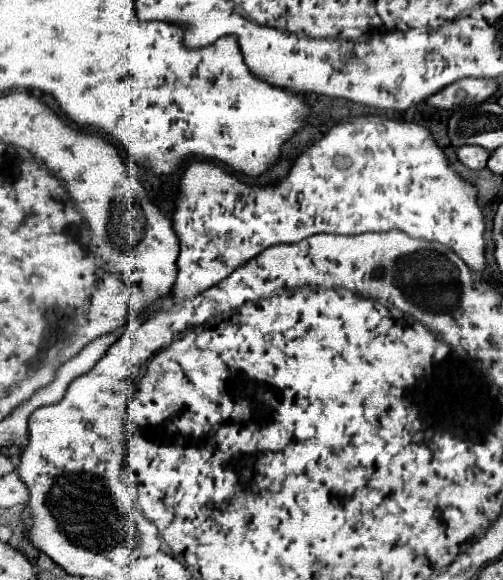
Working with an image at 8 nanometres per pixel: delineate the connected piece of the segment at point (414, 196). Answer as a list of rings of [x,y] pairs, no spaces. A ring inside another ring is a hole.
[[[356,116],[356,118],[348,118],[342,120],[340,124],[336,124],[327,134],[317,142],[308,146],[298,158],[296,164],[292,164],[290,172],[280,180],[280,184],[264,184],[264,186],[252,186],[242,182],[234,172],[224,170],[222,166],[218,166],[216,162],[210,160],[192,160],[186,170],[180,176],[178,182],[178,194],[174,200],[174,228],[180,236],[180,272],[178,272],[178,280],[174,284],[172,290],[172,300],[174,302],[186,302],[190,298],[194,298],[198,292],[208,290],[212,284],[222,282],[226,276],[230,276],[238,266],[242,266],[244,262],[248,262],[250,258],[254,258],[256,254],[260,254],[262,250],[266,250],[268,246],[274,244],[292,244],[292,242],[300,242],[312,234],[362,234],[362,232],[390,232],[390,230],[400,230],[406,232],[412,238],[422,238],[422,240],[432,240],[432,242],[440,242],[444,246],[448,246],[450,250],[454,250],[472,272],[482,274],[486,270],[486,220],[484,220],[484,212],[478,206],[478,190],[474,184],[466,182],[448,162],[448,156],[444,154],[444,150],[438,146],[438,142],[434,140],[434,134],[416,122],[398,122],[398,120],[390,120],[384,116]]]

